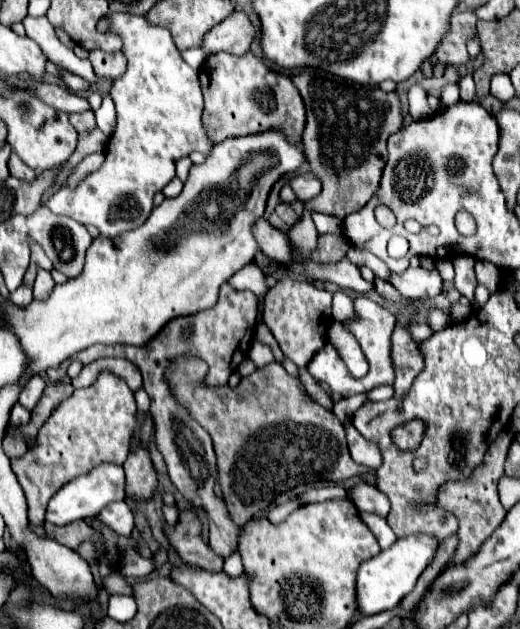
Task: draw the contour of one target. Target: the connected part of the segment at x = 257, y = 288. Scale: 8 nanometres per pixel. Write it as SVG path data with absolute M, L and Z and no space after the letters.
M250 262L248 266L244 266L240 272L236 272L230 280L228 280L228 284L232 286L232 288L238 288L238 290L252 290L256 296L258 296L258 300L266 294L266 290L268 290L268 286L266 286L266 282L264 282L264 274L262 274L262 270L254 264L254 262Z

